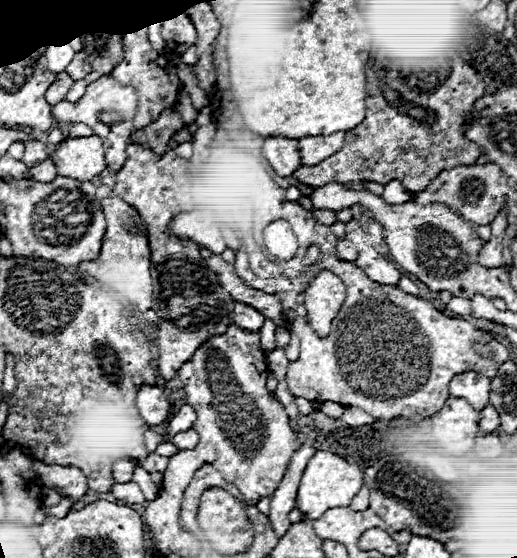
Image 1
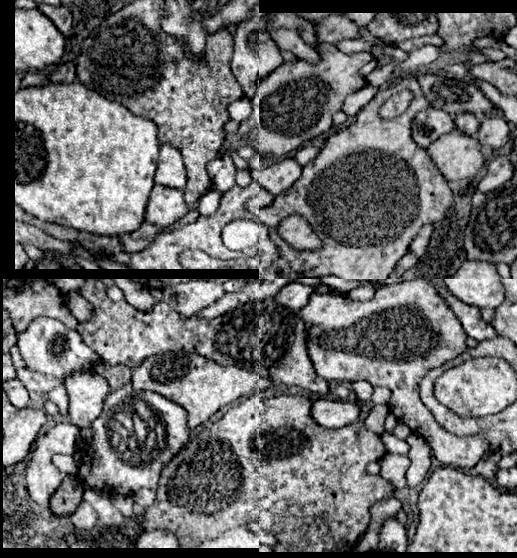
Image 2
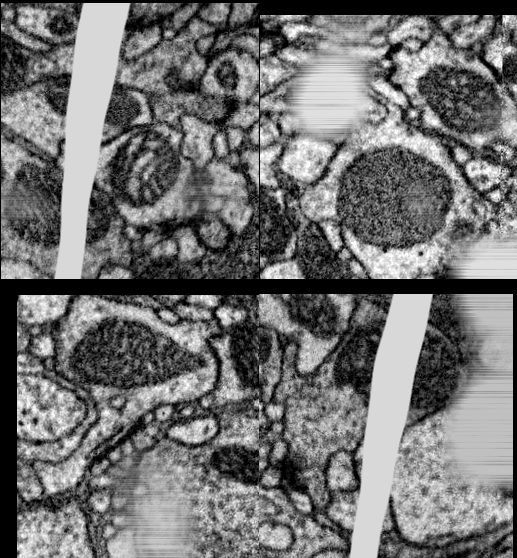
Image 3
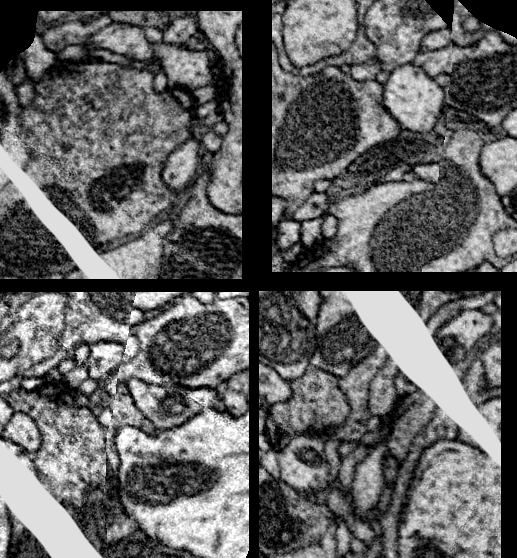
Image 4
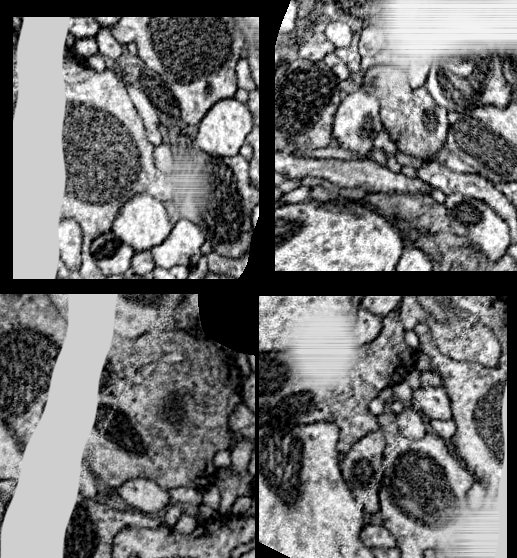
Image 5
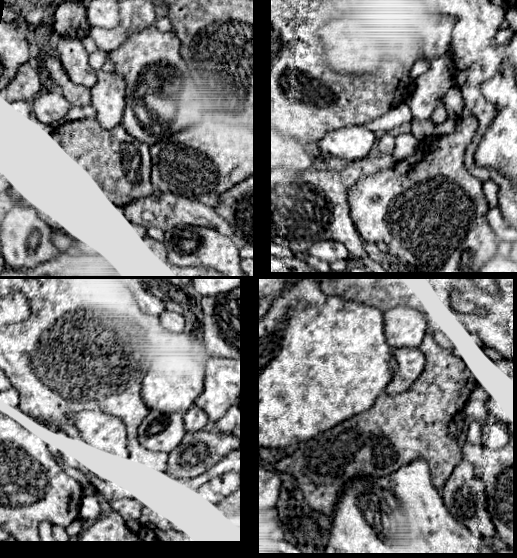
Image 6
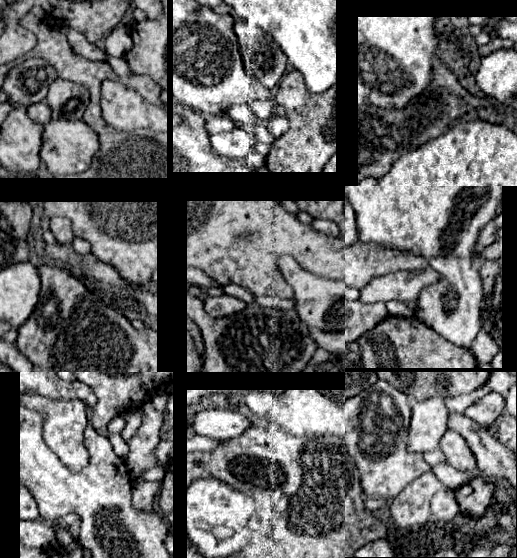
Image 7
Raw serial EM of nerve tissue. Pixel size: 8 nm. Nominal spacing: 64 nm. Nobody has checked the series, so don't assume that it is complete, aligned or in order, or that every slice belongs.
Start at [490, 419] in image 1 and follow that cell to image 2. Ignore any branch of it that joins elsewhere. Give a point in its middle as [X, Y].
[466, 123]

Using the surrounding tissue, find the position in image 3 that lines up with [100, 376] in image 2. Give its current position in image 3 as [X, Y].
[182, 114]

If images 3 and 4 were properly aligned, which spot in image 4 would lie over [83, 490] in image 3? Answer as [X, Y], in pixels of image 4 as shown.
[202, 32]

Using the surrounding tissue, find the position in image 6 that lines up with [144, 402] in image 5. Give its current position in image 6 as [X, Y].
[319, 54]

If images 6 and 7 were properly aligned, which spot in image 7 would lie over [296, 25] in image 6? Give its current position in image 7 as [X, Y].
[273, 536]

